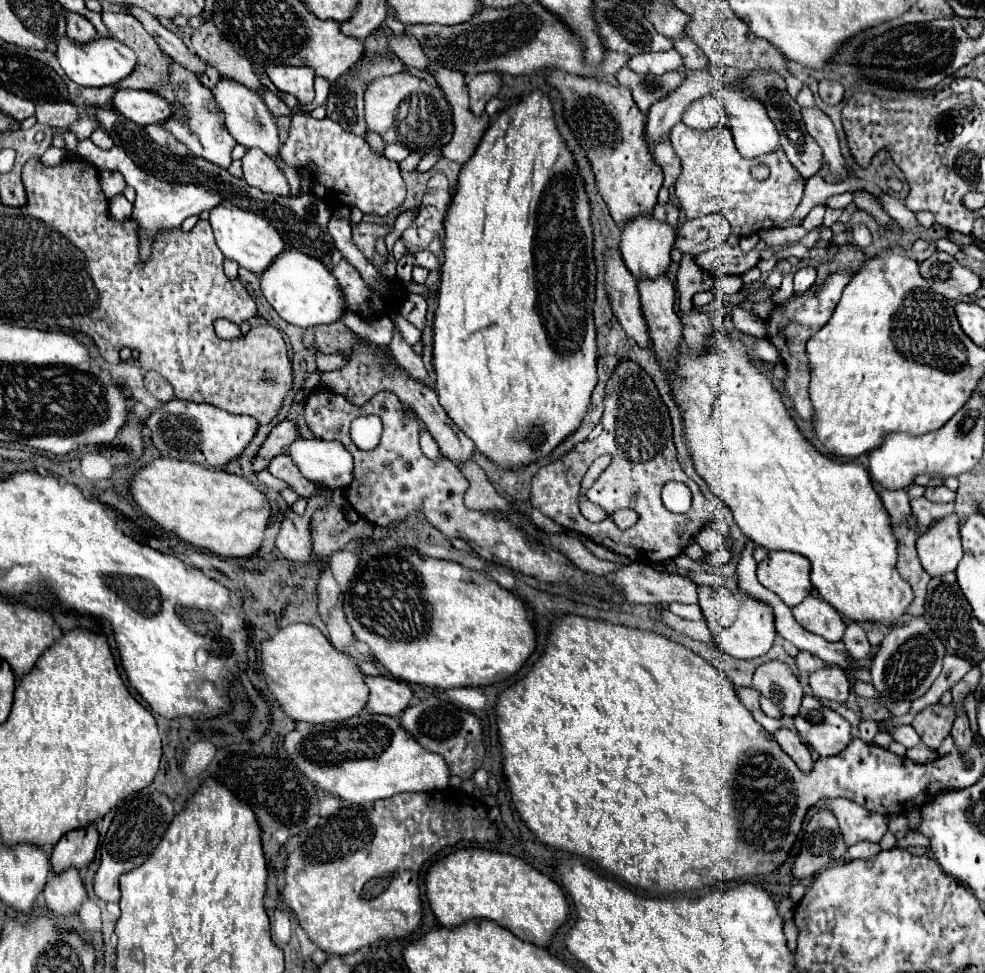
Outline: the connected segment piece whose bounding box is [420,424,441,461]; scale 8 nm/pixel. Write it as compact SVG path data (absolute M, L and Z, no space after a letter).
M423 424L420 427L420 446L424 454L430 459L440 460L441 452L439 447Z

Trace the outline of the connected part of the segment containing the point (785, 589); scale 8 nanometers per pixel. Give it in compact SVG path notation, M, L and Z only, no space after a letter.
M768 552L758 564L758 580L790 608L798 606L812 592L808 560L792 552Z

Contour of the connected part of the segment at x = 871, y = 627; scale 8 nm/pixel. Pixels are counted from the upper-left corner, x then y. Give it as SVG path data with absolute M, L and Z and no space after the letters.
M863 623L861 626L866 632L871 647L878 646L885 637L881 627L875 623Z

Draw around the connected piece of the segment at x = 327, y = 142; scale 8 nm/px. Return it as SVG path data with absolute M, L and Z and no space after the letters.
M308 112L294 114L290 136L282 146L280 156L288 166L294 168L316 162L318 170L314 172L314 192L330 194L338 202L356 204L364 214L386 216L404 202L406 186L400 176L398 164L372 154L372 150L360 136L344 130L330 118L314 120Z

